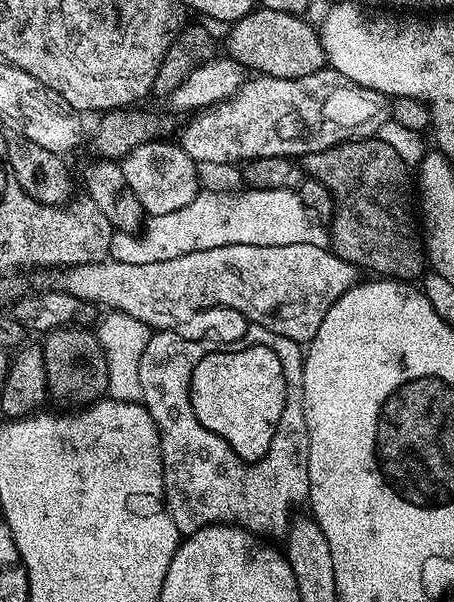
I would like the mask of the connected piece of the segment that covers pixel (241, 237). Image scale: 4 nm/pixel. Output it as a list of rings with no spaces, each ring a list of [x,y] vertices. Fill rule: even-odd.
[[[256,188],[245,190],[233,200],[222,192],[199,190],[196,198],[180,210],[164,217],[166,224],[165,258],[180,258],[180,254],[192,254],[192,250],[212,250],[216,246],[296,246],[311,244],[327,247],[328,232],[312,215],[311,209],[298,195],[297,191],[264,190]]]

